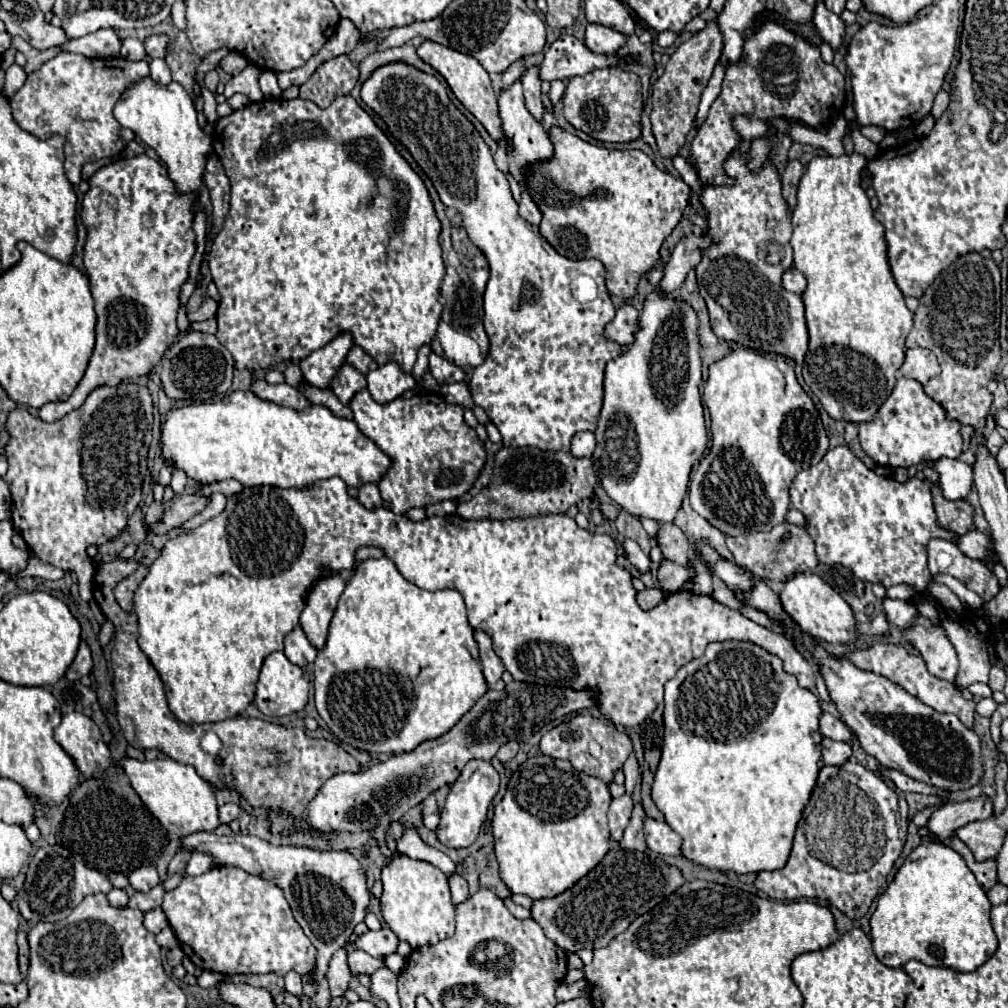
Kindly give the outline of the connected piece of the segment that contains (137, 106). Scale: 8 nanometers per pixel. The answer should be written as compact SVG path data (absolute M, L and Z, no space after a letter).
M144 78L140 84L134 84L130 90L126 90L116 102L114 118L156 150L168 168L168 178L174 182L180 194L192 194L202 186L206 158L208 152L212 152L212 140L198 126L194 102L178 82L172 80L170 84L162 86L152 78Z

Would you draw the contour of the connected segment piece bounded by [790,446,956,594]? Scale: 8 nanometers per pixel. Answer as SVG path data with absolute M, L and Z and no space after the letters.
M836 446L826 452L820 464L800 472L790 486L790 500L808 520L808 534L816 542L816 554L822 564L840 564L854 572L856 578L868 582L882 582L886 588L894 584L912 584L920 594L926 584L932 580L932 574L926 566L926 544L930 538L956 540L956 534L944 530L936 522L932 508L930 482L920 478L898 484L892 478L876 476L868 470L862 460L858 460L848 446Z

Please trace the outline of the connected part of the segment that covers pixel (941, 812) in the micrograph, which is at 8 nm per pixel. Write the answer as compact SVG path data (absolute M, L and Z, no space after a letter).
M980 794L978 798L966 800L966 802L946 802L942 804L928 820L926 828L934 832L936 840L942 842L948 836L954 836L954 830L974 822L974 820L986 820L994 814L994 800L992 796Z

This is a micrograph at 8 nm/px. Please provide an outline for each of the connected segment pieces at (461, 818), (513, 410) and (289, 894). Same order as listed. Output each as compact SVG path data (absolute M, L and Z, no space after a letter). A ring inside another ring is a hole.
M484 760L468 762L464 766L460 778L450 786L450 794L440 812L440 824L436 828L436 838L448 848L470 846L476 840L482 822L486 820L490 802L498 794L498 786L500 786L500 774L496 772L496 768L490 762L484 762Z
M402 62L386 64L364 82L362 100L386 120L390 132L412 152L414 160L436 186L440 200L462 214L468 238L484 252L490 264L490 280L484 292L484 328L490 338L490 354L474 368L470 380L474 402L484 408L488 420L502 434L502 446L534 446L568 452L574 434L596 430L606 362L622 354L620 344L604 336L604 326L616 312L604 284L604 266L598 260L576 262L560 256L548 246L538 228L520 218L504 172L496 168L482 136L452 104L446 86L438 78ZM528 284L534 290L530 298L524 296Z
M214 832L190 834L190 836L182 838L182 848L192 848L196 852L210 852L216 864L236 866L236 868L242 868L250 874L272 878L274 884L280 884L280 888L286 894L286 900L290 902L290 908L292 908L292 914L294 914L296 922L302 926L302 930L306 932L306 936L310 938L310 942L318 950L318 964L316 964L316 970L314 970L316 982L320 982L324 978L330 956L348 942L350 934L354 932L354 926L358 922L364 922L364 918L366 918L366 910L368 910L368 904L370 904L370 890L368 890L368 884L366 884L366 868L362 866L362 860L356 858L354 854L350 854L348 850L318 852L318 850L310 850L310 848L272 846L272 844L268 844L268 842L264 842L256 836L250 836L250 834L216 836Z

